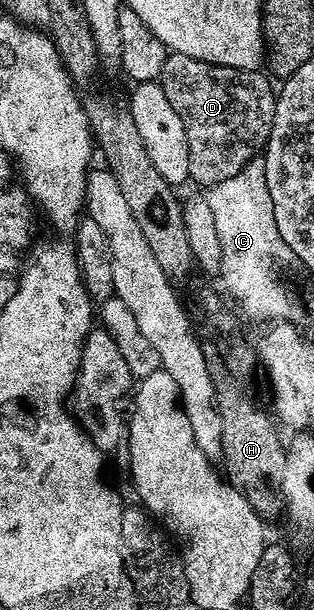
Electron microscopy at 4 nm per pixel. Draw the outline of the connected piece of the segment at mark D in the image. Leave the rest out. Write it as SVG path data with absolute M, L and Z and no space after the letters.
M168 53L157 84L165 92L165 100L181 116L181 124L185 124L190 181L203 186L199 188L210 188L237 176L243 165L266 147L273 128L277 93L270 81L262 69L238 70Z

